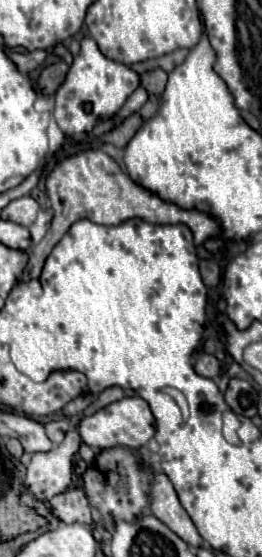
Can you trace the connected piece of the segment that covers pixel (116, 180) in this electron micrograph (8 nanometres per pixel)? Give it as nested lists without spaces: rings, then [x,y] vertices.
[[[100,149],[82,151],[74,157],[58,163],[46,179],[46,193],[48,193],[52,209],[54,209],[54,219],[52,219],[52,225],[50,225],[46,237],[38,245],[32,247],[30,261],[24,269],[22,281],[40,277],[42,265],[44,265],[46,257],[50,255],[52,247],[62,239],[62,235],[68,231],[68,227],[80,219],[90,219],[92,223],[100,223],[100,225],[116,225],[116,223],[124,223],[128,219],[142,219],[148,223],[172,223],[172,225],[184,223],[192,229],[196,245],[202,245],[204,241],[218,237],[222,233],[222,227],[214,217],[210,217],[204,211],[182,209],[170,201],[160,199],[156,193],[152,193],[146,187],[132,181],[130,175],[124,173],[122,165]]]

